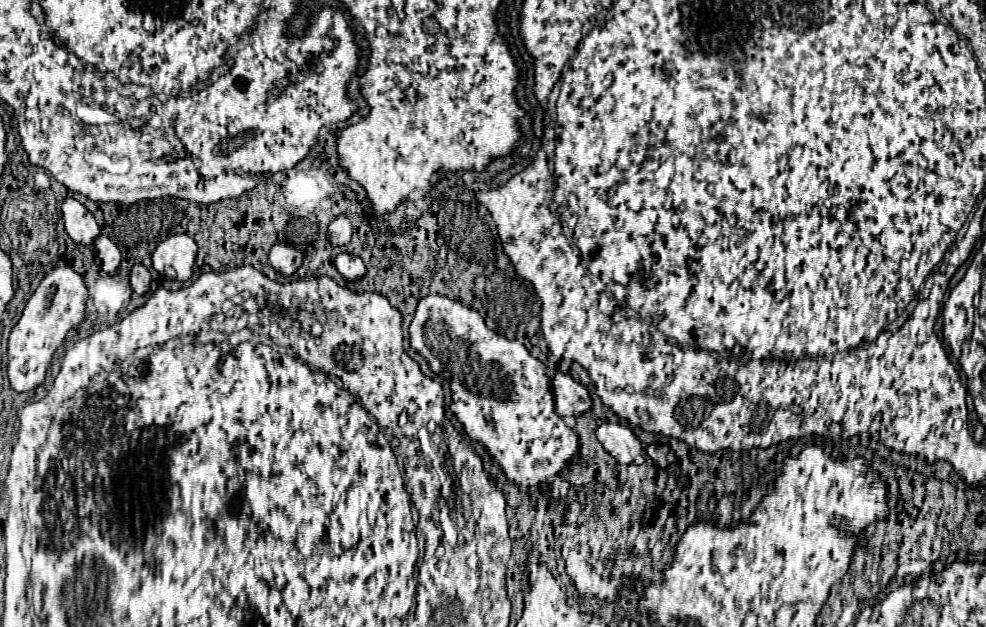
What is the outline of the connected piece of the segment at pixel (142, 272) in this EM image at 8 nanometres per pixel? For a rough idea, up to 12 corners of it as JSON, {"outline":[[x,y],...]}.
{"outline":[[141,263],[131,267],[129,281],[137,295],[147,293],[151,275]]}

